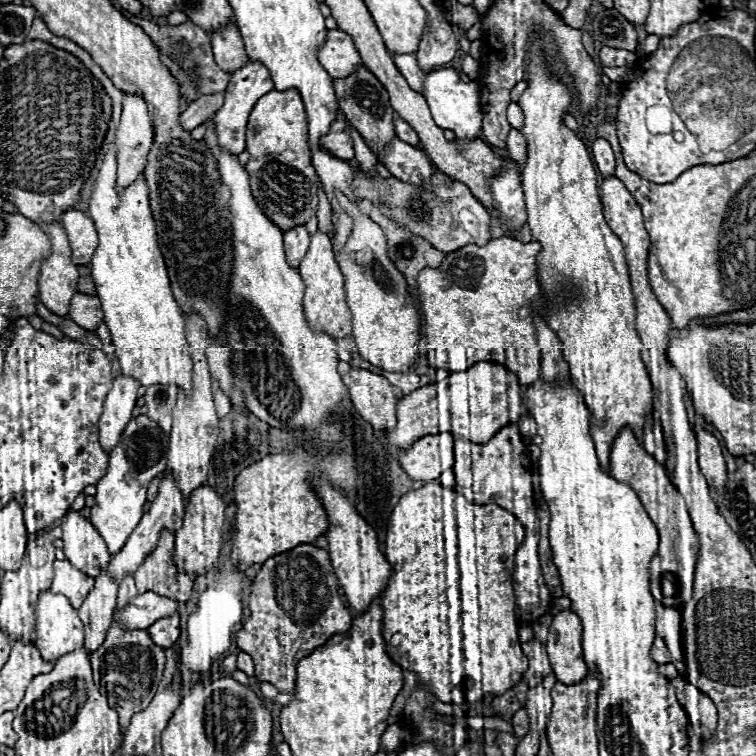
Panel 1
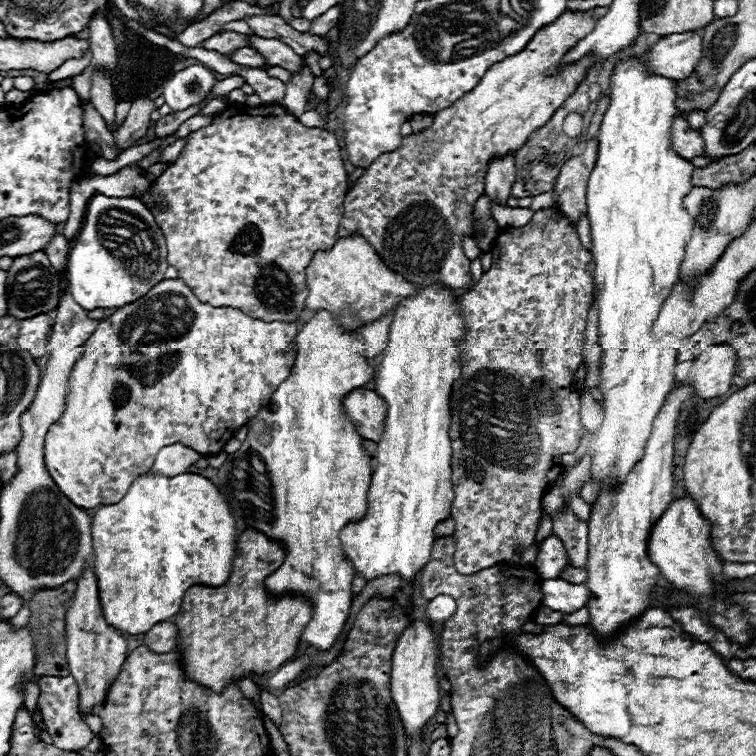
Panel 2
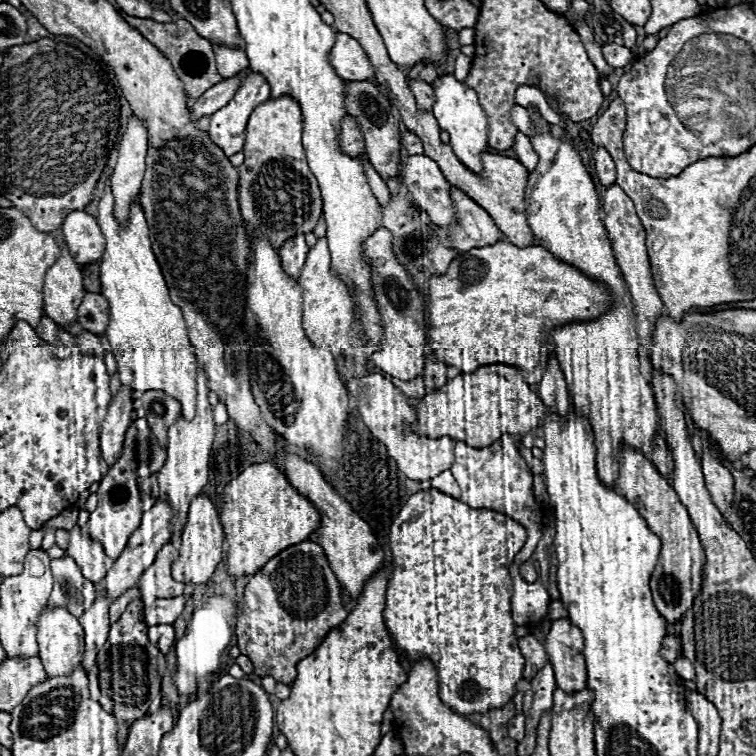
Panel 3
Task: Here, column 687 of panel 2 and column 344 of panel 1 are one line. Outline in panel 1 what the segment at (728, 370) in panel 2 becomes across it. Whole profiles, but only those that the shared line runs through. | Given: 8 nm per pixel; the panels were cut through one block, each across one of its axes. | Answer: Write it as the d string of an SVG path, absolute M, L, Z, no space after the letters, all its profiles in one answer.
M352 368L344 376L344 384L350 392L354 408L366 422L370 422L376 432L394 430L398 396L384 376Z

